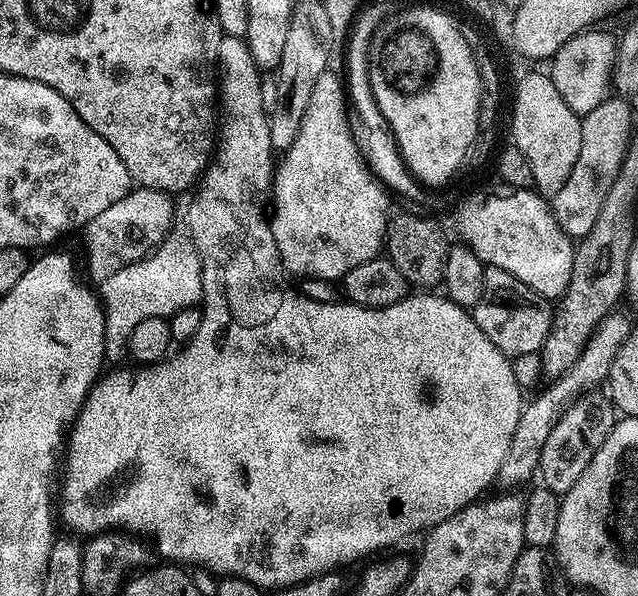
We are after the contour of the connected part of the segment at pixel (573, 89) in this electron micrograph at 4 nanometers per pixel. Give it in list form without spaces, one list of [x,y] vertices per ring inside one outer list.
[[[597,30],[580,32],[572,40],[565,42],[565,46],[561,46],[561,50],[557,50],[549,60],[549,75],[553,84],[564,99],[565,105],[580,118],[607,102],[607,91],[610,93],[613,88],[617,40],[614,35],[611,37],[595,31]]]

